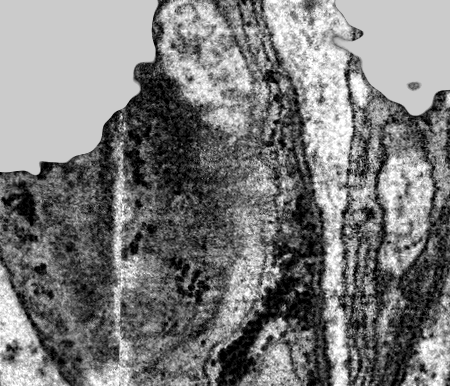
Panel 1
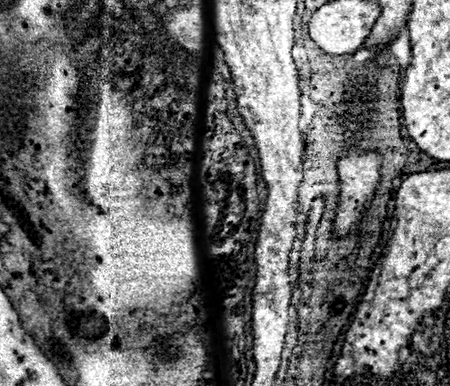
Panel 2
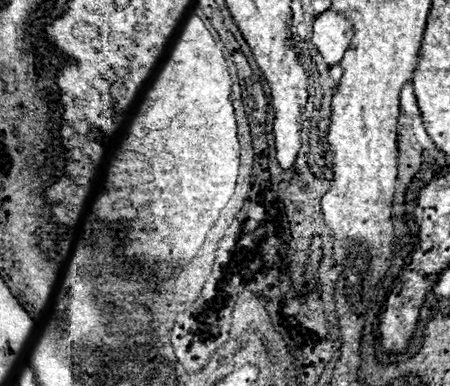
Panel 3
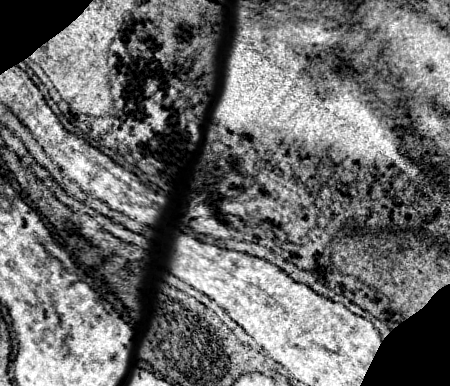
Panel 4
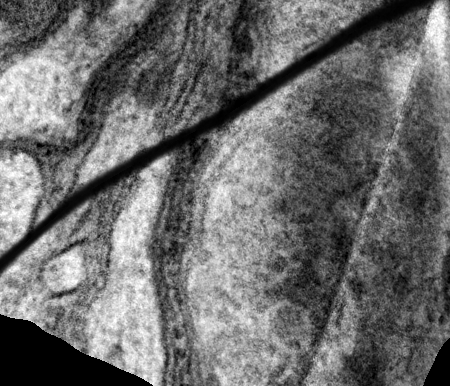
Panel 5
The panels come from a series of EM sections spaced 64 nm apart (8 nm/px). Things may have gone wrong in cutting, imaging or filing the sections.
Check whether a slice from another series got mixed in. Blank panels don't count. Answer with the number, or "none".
none

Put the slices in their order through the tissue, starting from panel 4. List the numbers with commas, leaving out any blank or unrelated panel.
4, 2, 1, 5, 3

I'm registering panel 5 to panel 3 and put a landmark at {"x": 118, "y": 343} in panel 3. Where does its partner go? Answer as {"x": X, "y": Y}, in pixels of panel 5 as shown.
{"x": 374, "y": 44}

